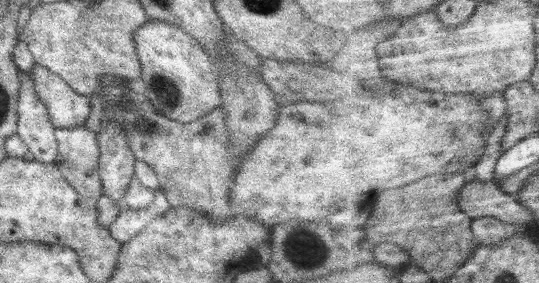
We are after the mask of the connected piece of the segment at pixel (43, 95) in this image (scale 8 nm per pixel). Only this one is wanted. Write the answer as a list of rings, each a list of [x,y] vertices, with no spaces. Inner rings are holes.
[[[38,64],[31,72],[34,91],[46,105],[52,125],[55,128],[82,127],[90,116],[91,96],[76,93],[64,80]]]

